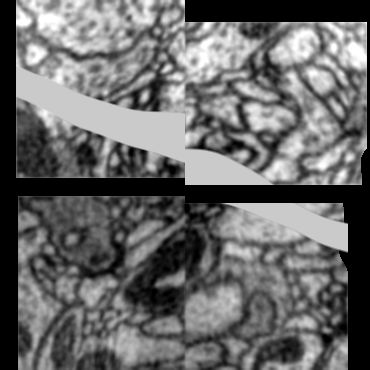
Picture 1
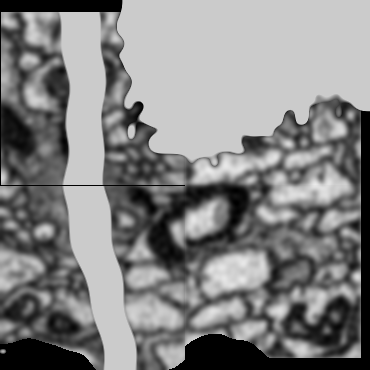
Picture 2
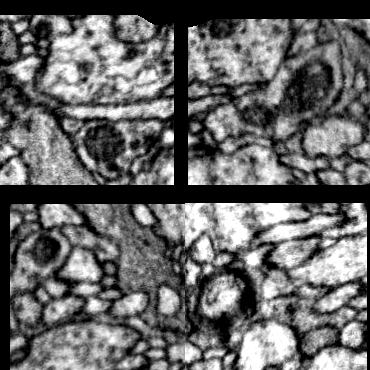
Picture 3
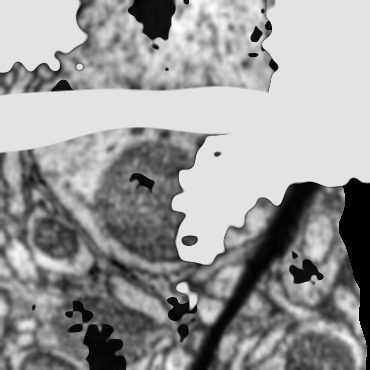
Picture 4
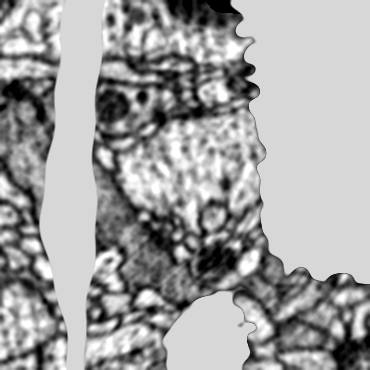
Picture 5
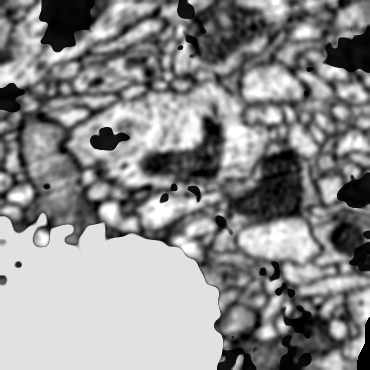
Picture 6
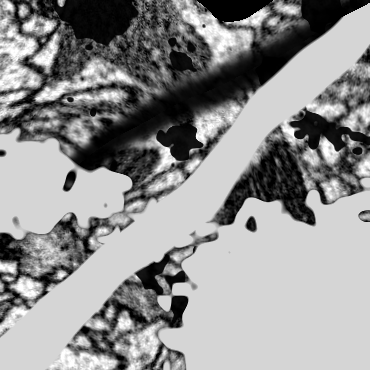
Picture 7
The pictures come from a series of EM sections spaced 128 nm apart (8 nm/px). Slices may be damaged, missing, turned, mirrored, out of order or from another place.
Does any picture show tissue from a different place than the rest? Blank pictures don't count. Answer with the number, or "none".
4

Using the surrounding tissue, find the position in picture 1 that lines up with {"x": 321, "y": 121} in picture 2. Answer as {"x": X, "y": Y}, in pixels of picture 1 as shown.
{"x": 309, "y": 129}

